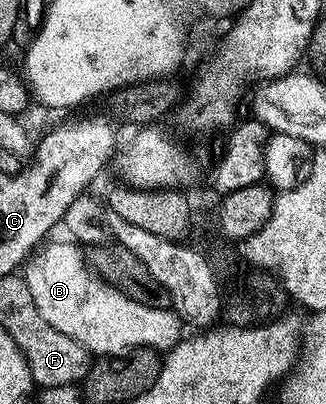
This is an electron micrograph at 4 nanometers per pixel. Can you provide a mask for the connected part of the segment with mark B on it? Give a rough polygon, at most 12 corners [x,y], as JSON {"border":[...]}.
{"border":[[71,241],[23,267],[34,307],[97,357],[165,353],[174,310],[125,297]]}

